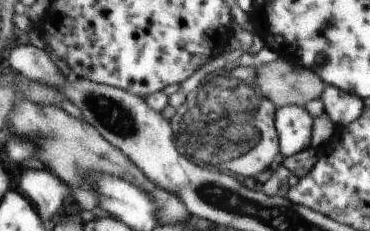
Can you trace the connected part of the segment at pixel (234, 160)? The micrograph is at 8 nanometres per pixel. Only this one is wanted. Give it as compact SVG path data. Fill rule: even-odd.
M236 65L231 72L213 71L206 75L199 86L188 93L187 101L176 110L170 119L176 138L177 149L198 166L212 168L233 175L245 175L255 179L265 167L271 165L273 157L280 151L275 133L275 106L261 93L255 78L257 69L252 66Z

